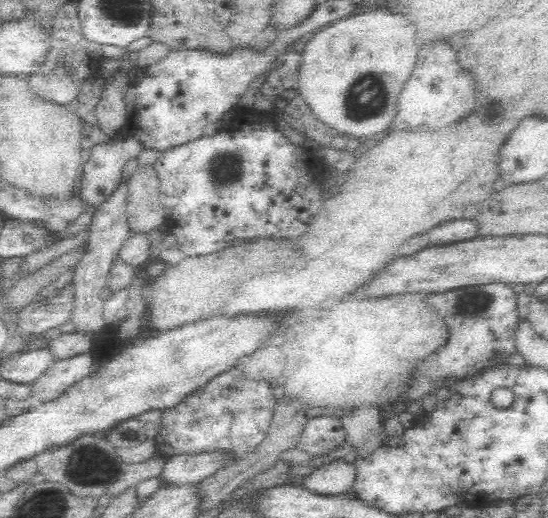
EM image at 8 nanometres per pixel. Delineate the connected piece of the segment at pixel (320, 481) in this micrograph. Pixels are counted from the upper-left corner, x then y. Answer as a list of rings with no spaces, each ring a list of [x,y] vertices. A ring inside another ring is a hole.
[[[336,461],[309,474],[302,483],[310,492],[321,494],[341,493],[341,488],[351,488],[355,479],[355,464]]]

